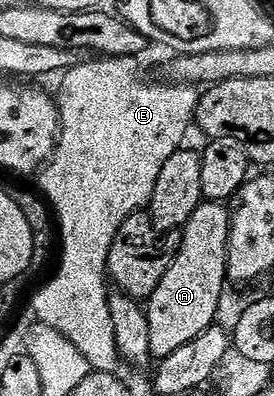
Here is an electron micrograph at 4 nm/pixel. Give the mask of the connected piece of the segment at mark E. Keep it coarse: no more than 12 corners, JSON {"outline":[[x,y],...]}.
{"outline":[[132,56],[60,77],[39,172],[61,265],[40,323],[119,365],[109,251],[186,143],[196,87]]}

